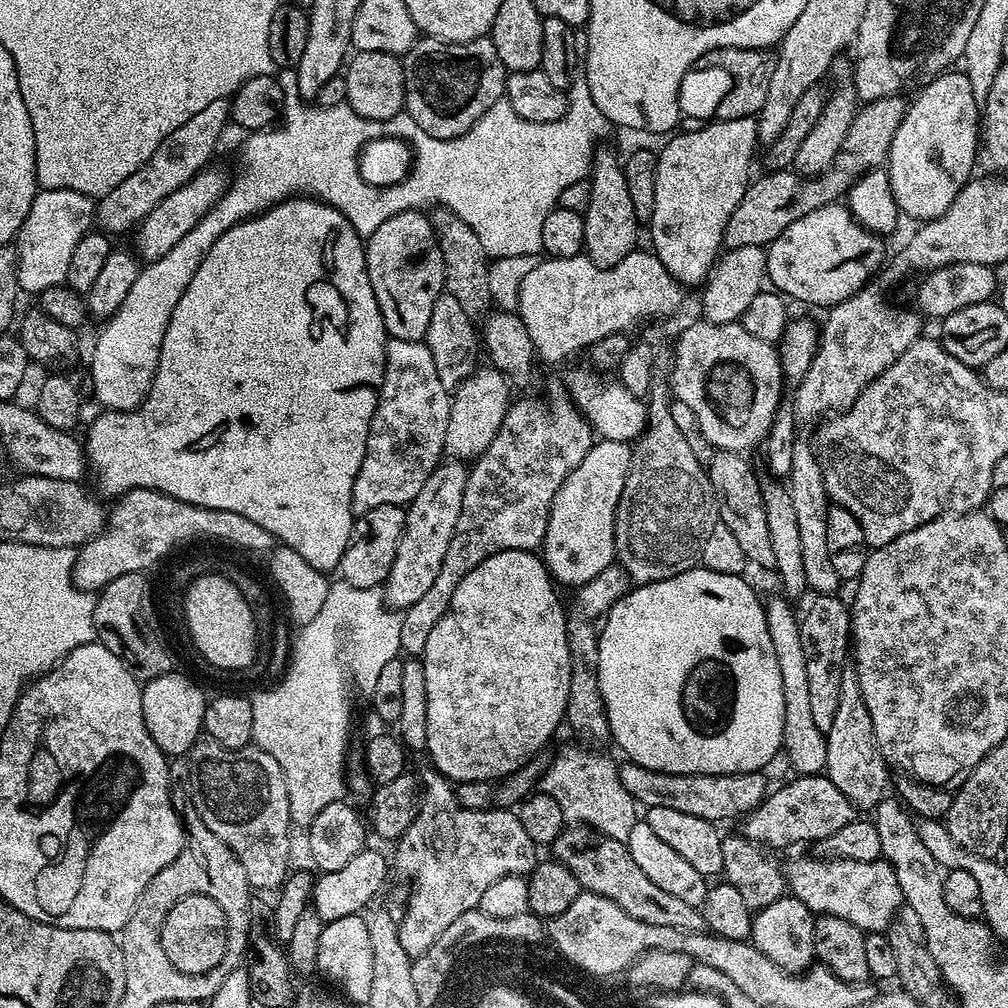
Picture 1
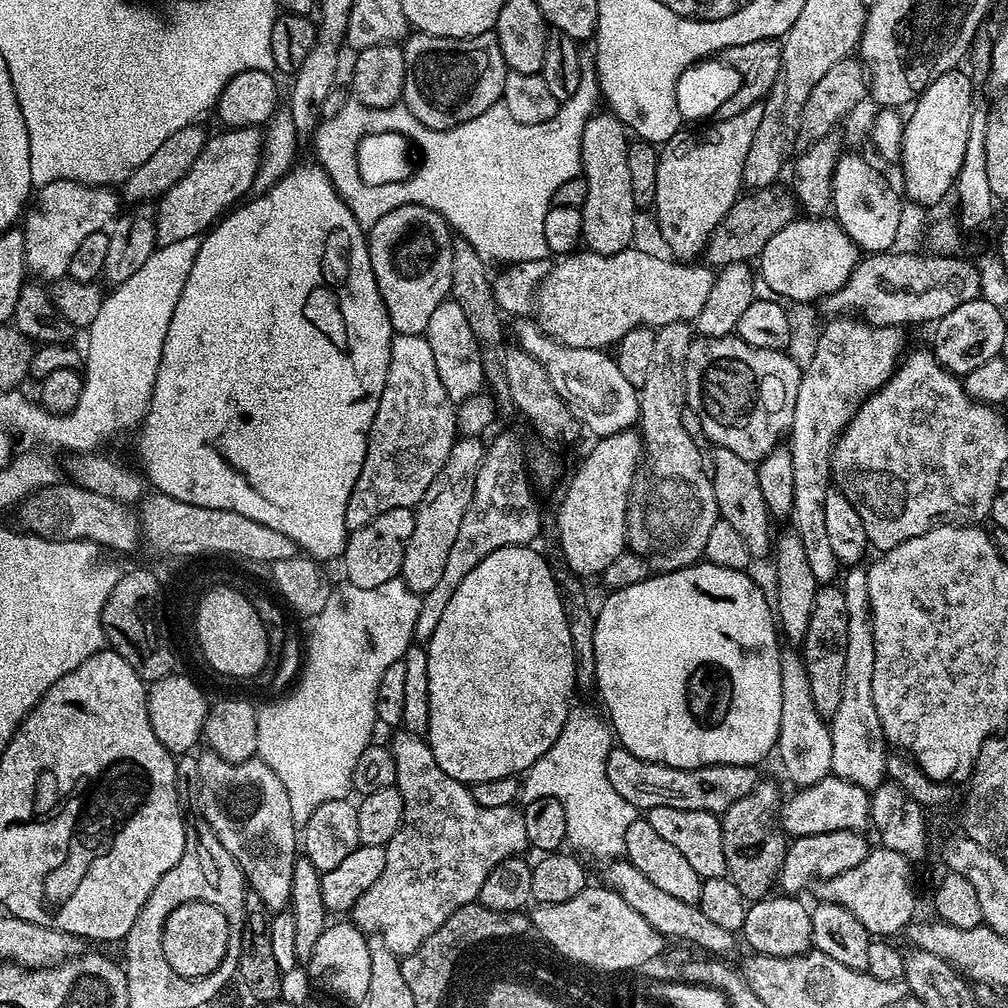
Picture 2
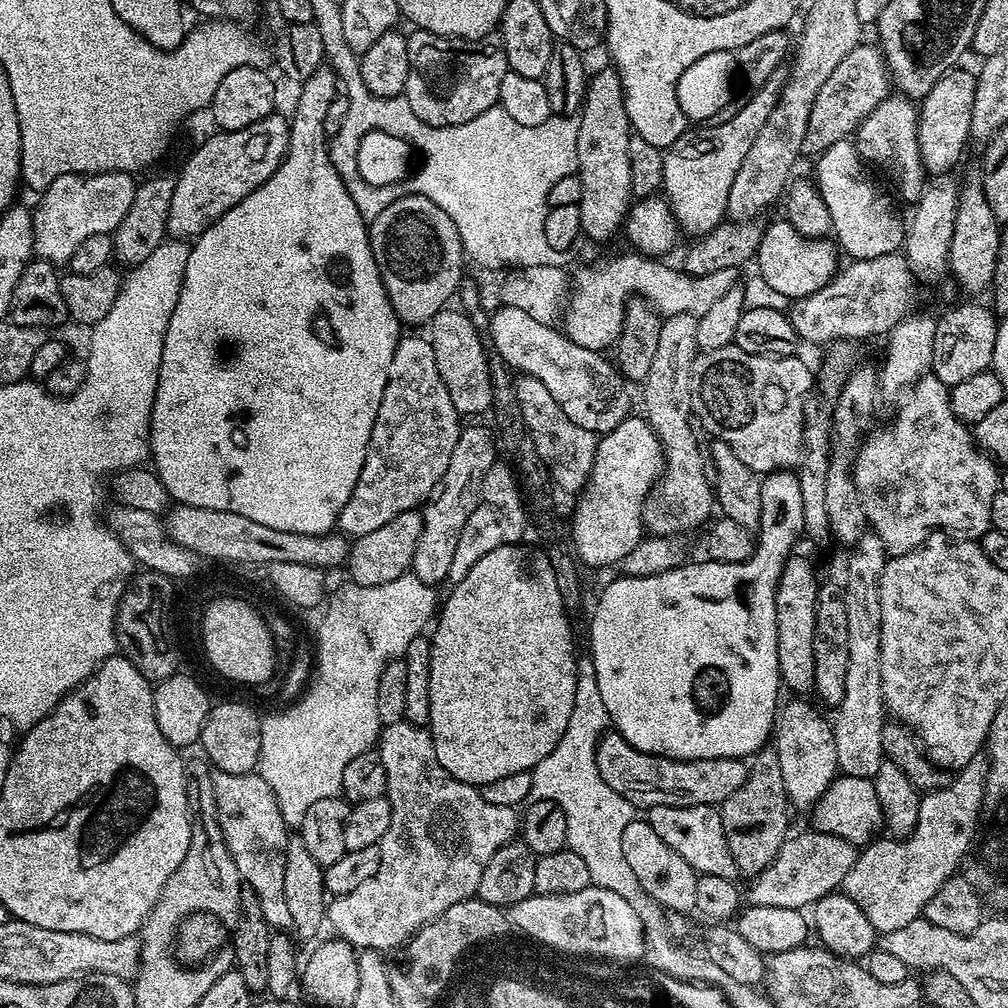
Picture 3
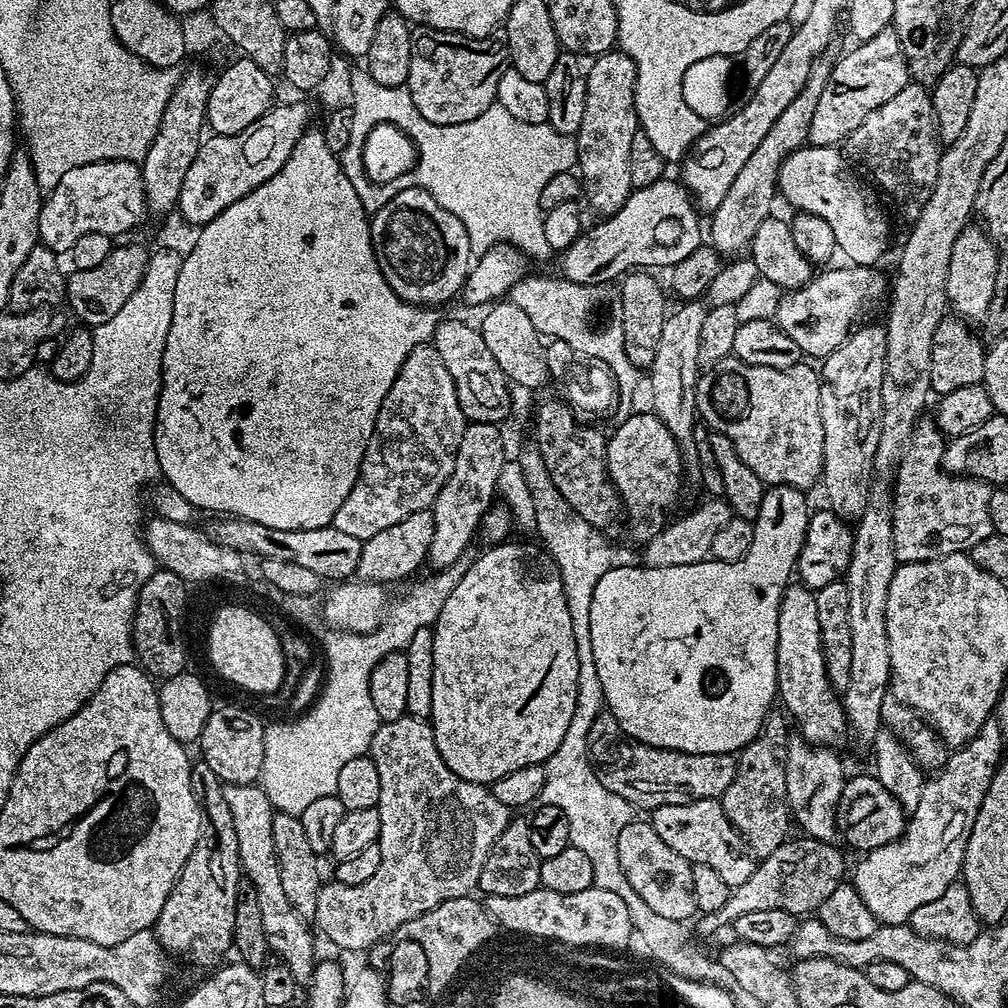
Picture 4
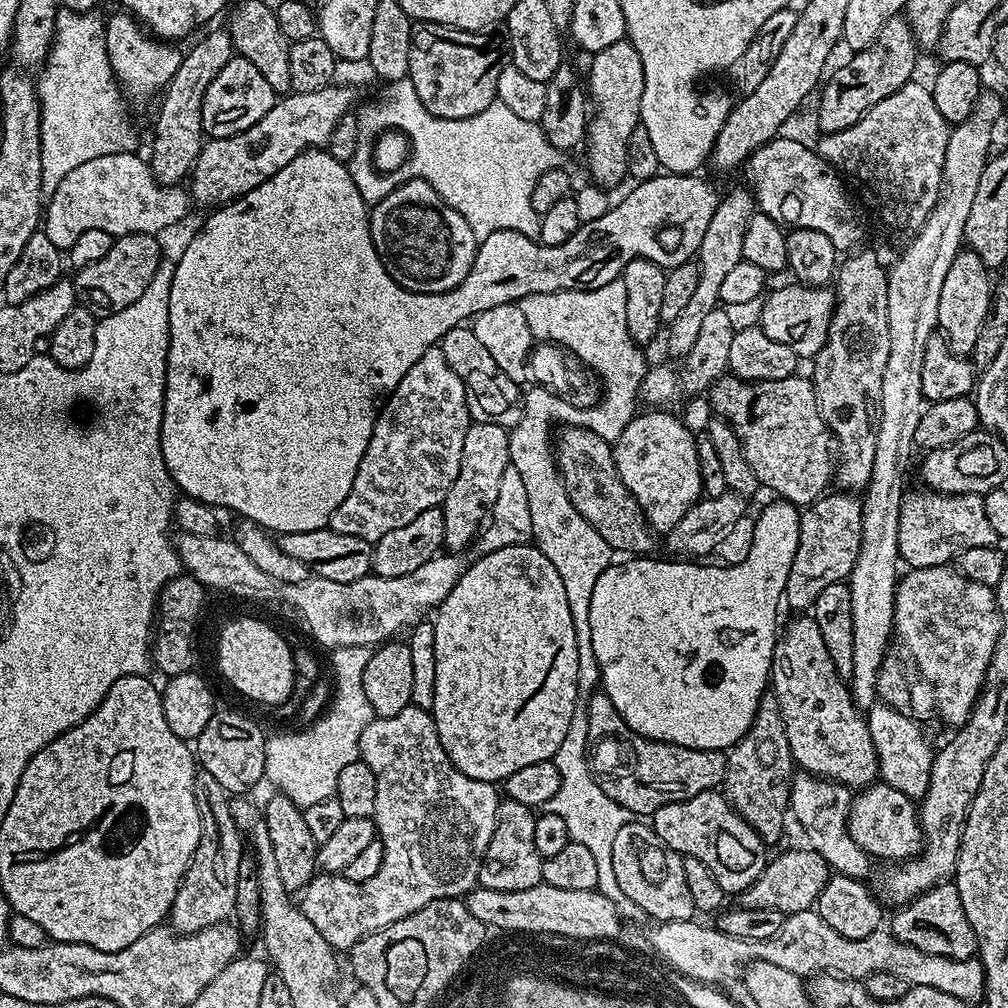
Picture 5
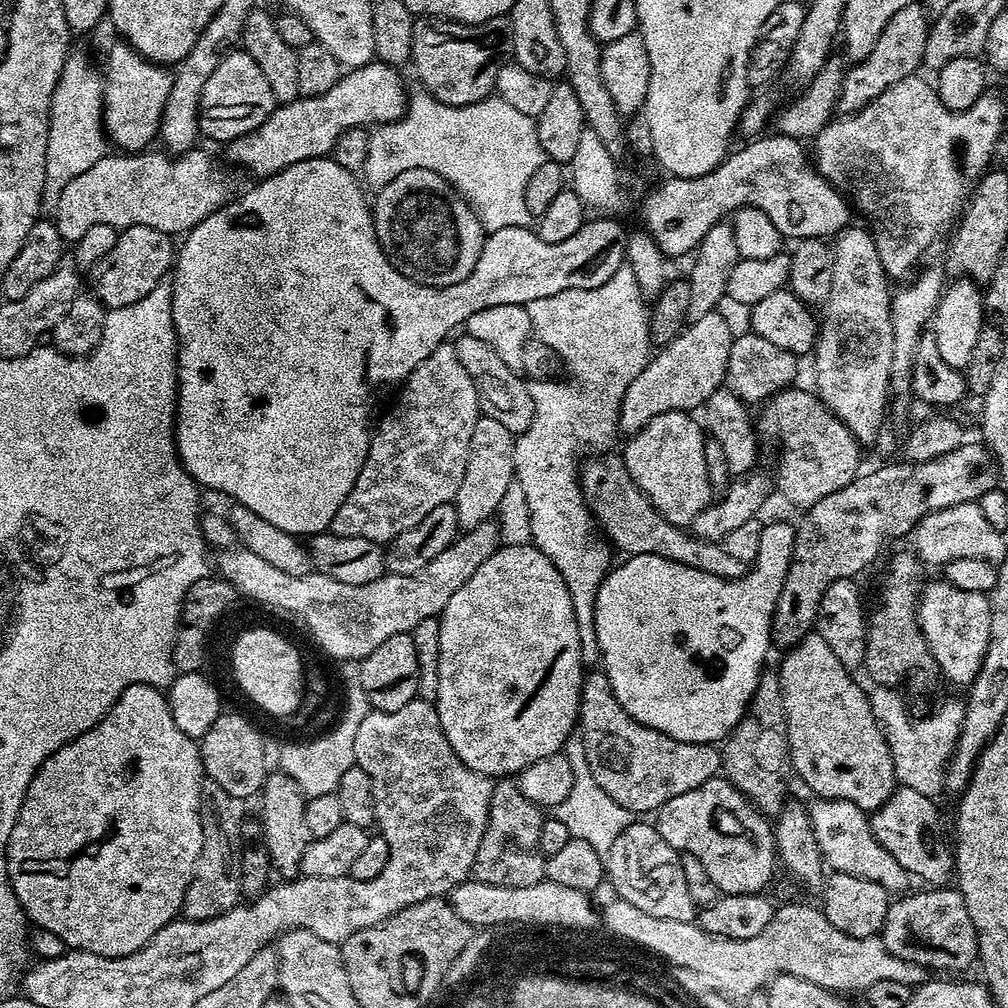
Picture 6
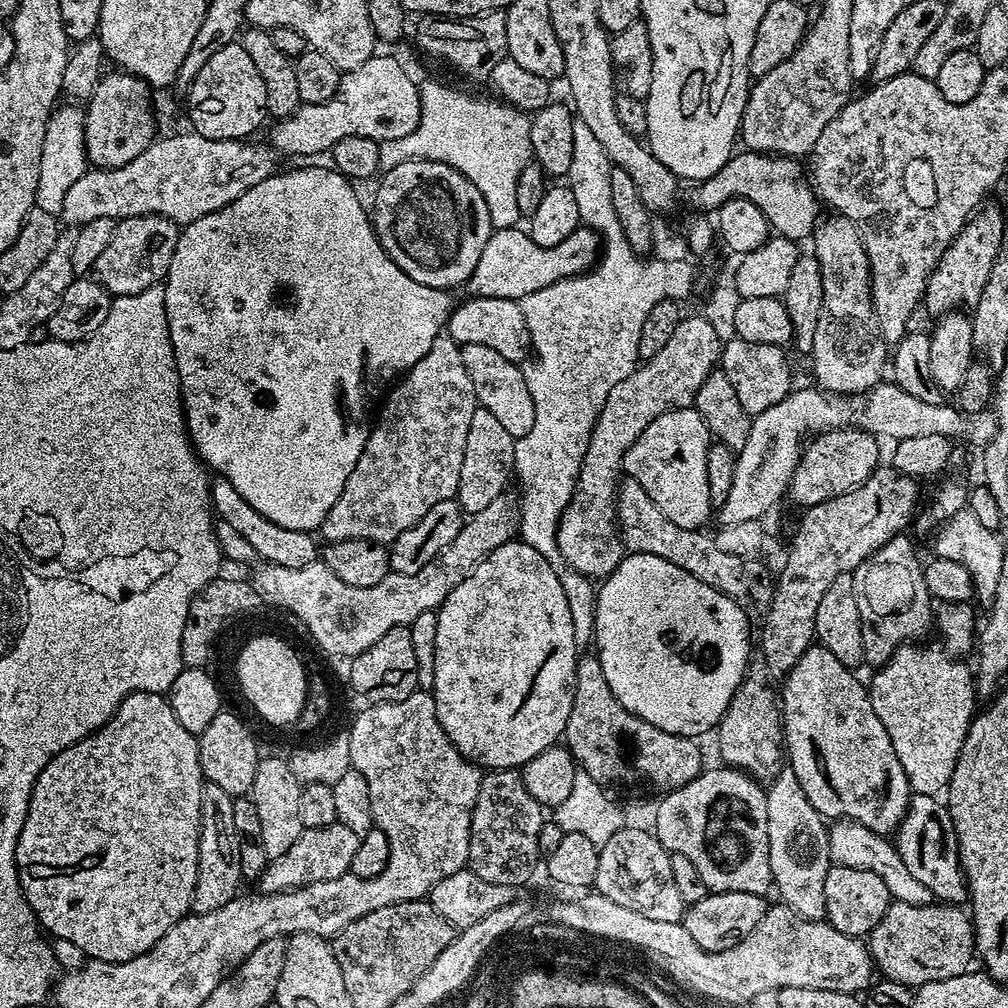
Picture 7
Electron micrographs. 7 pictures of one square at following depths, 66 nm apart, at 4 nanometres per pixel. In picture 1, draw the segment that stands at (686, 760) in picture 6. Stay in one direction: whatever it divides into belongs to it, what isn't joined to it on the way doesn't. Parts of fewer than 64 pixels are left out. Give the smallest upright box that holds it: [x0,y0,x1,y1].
[619,762,770,822]

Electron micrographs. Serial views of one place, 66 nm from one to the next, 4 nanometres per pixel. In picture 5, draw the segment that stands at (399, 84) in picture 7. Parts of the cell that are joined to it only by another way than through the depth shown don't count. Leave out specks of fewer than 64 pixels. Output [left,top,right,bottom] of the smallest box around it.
[191,87,356,210]

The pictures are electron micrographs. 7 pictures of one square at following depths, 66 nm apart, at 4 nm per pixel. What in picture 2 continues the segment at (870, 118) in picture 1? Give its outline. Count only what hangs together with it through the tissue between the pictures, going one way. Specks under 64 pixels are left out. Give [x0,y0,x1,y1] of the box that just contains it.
[706,186,798,269]

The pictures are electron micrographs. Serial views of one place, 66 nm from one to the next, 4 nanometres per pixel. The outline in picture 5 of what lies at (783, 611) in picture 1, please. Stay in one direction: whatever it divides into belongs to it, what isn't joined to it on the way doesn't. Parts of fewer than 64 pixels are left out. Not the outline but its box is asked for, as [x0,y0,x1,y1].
[788,770,874,880]

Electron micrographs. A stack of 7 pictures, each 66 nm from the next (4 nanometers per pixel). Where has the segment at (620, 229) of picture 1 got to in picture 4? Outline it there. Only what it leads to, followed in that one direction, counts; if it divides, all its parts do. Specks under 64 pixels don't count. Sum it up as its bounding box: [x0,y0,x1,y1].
[574,50,638,217]

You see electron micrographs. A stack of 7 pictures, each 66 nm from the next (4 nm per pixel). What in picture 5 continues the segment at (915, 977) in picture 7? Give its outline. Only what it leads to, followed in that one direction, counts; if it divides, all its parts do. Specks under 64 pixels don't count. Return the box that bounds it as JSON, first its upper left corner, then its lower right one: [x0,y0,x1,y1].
[890,882,977,960]

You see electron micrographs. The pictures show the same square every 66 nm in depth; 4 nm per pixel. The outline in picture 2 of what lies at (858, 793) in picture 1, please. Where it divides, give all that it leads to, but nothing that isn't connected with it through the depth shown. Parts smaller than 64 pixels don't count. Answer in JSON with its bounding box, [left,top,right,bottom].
[830,567,890,790]

